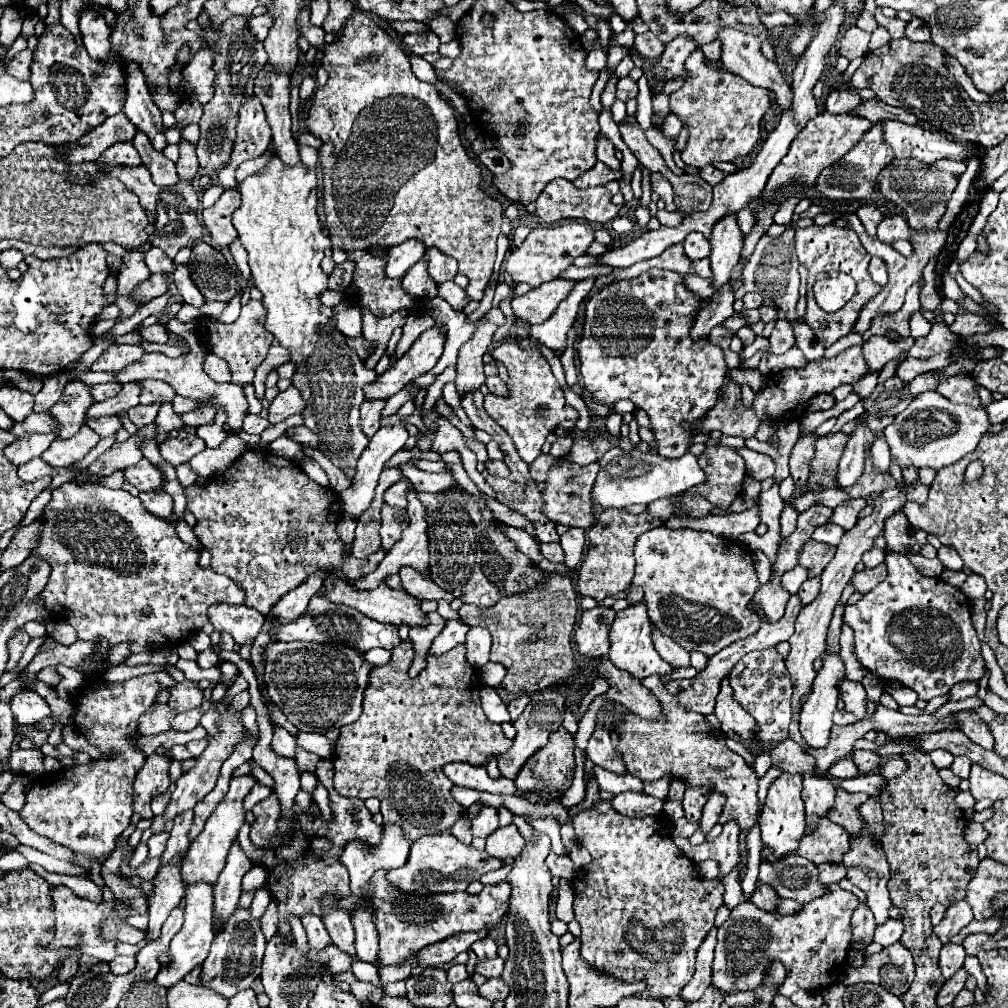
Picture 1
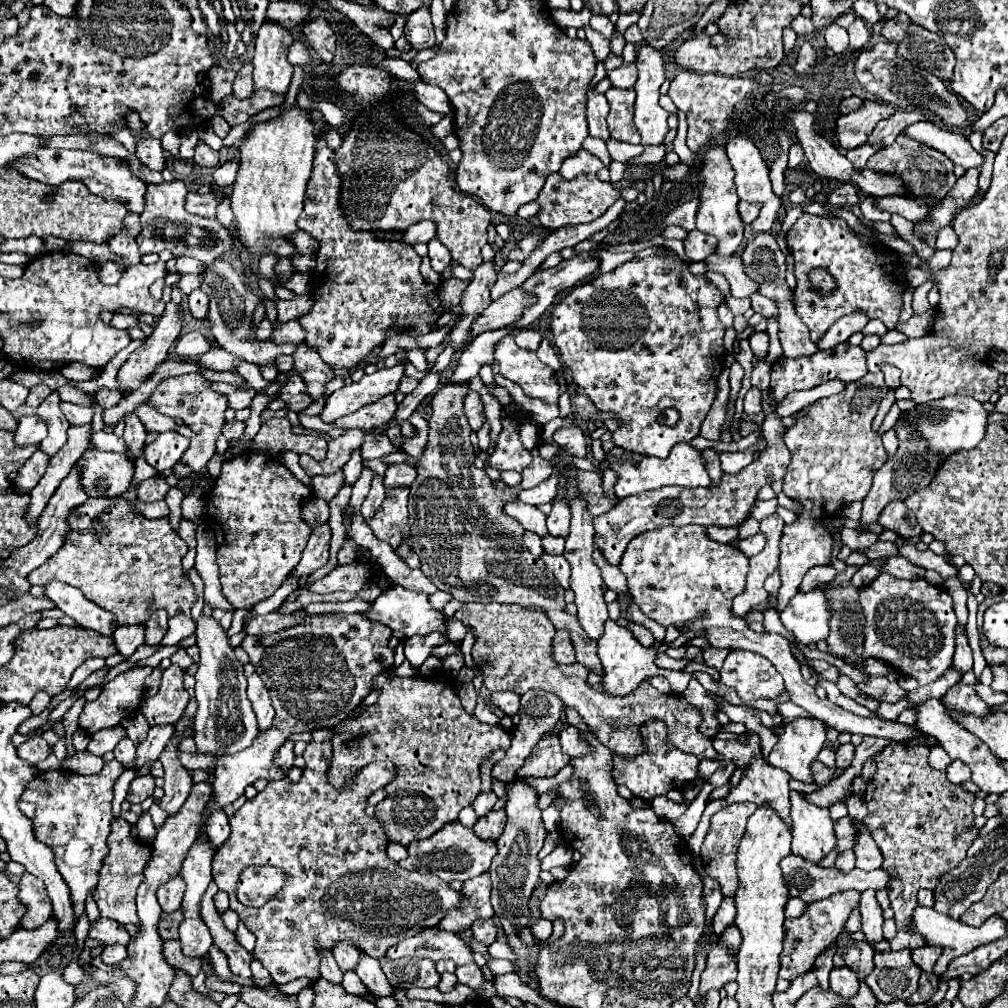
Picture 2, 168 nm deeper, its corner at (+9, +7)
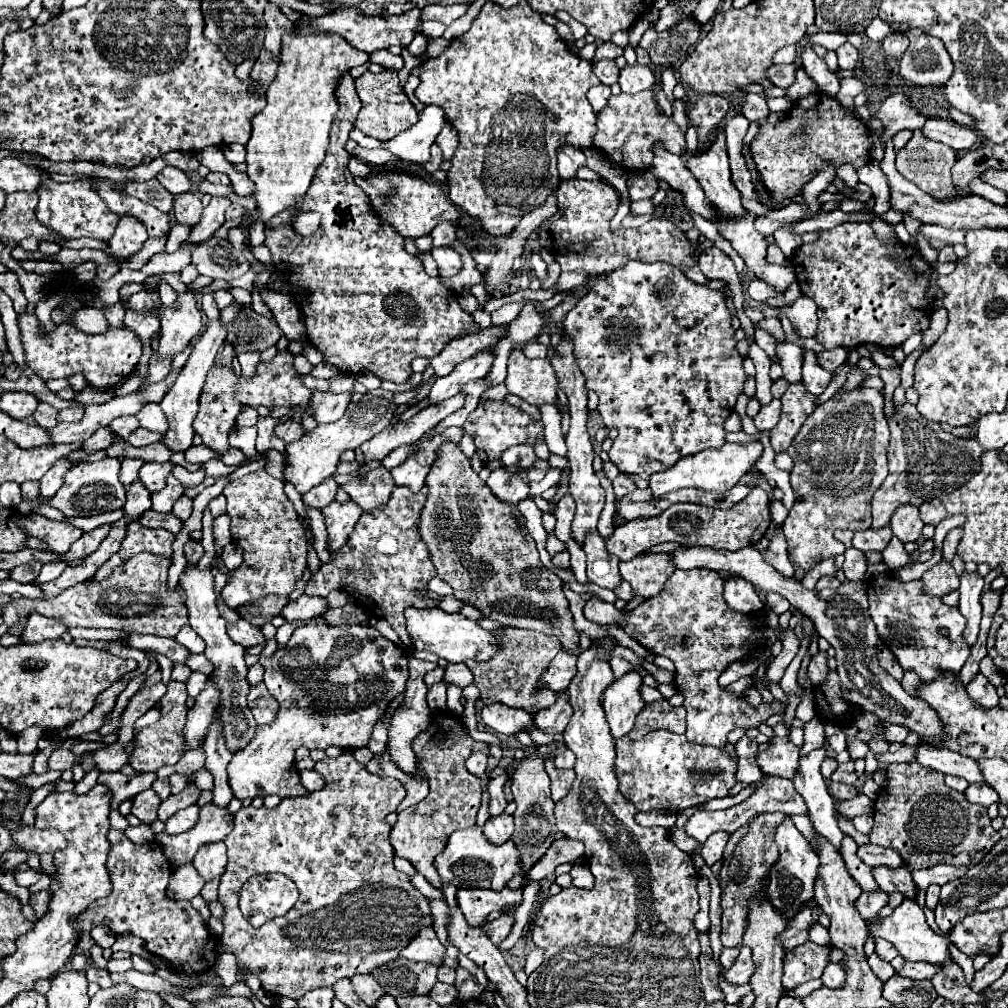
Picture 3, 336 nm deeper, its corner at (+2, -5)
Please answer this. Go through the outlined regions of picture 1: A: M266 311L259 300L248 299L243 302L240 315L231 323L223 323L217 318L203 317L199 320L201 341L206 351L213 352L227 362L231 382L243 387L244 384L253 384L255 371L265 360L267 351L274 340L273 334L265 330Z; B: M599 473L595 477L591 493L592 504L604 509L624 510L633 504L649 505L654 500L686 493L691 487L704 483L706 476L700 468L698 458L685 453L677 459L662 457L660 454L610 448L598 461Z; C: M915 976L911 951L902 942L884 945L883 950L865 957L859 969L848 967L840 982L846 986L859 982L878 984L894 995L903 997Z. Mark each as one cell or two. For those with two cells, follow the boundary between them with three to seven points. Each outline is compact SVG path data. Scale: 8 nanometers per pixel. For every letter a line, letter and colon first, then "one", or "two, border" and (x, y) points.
A: one
B: one
C: one

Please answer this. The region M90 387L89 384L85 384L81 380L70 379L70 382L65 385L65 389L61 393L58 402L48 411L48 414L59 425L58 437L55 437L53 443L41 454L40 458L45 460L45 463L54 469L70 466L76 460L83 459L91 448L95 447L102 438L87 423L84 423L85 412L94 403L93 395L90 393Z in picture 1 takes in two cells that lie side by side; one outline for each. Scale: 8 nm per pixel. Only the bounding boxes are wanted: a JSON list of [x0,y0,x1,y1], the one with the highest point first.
[[48,379,94,439],[40,423,101,469]]

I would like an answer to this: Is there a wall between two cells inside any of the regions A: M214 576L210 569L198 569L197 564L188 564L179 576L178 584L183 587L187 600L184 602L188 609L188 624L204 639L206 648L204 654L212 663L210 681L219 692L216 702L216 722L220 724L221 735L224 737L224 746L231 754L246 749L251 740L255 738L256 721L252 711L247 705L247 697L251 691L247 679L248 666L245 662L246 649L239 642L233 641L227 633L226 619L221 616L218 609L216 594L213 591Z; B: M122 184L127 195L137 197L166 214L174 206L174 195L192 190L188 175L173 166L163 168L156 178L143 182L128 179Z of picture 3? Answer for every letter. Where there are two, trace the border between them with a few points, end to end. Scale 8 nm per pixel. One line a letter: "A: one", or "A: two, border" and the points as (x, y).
A: one
B: two, border (157, 178), (158, 182), (173, 195)

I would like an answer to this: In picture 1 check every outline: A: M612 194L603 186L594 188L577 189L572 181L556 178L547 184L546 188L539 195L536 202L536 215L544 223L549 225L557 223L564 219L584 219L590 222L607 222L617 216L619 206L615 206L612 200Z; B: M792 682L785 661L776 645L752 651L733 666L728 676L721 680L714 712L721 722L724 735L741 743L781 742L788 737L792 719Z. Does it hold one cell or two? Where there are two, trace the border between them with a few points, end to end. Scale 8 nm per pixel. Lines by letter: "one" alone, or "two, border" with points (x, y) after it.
A: one
B: two, border (728, 676), (731, 696), (755, 721), (754, 732), (757, 741)

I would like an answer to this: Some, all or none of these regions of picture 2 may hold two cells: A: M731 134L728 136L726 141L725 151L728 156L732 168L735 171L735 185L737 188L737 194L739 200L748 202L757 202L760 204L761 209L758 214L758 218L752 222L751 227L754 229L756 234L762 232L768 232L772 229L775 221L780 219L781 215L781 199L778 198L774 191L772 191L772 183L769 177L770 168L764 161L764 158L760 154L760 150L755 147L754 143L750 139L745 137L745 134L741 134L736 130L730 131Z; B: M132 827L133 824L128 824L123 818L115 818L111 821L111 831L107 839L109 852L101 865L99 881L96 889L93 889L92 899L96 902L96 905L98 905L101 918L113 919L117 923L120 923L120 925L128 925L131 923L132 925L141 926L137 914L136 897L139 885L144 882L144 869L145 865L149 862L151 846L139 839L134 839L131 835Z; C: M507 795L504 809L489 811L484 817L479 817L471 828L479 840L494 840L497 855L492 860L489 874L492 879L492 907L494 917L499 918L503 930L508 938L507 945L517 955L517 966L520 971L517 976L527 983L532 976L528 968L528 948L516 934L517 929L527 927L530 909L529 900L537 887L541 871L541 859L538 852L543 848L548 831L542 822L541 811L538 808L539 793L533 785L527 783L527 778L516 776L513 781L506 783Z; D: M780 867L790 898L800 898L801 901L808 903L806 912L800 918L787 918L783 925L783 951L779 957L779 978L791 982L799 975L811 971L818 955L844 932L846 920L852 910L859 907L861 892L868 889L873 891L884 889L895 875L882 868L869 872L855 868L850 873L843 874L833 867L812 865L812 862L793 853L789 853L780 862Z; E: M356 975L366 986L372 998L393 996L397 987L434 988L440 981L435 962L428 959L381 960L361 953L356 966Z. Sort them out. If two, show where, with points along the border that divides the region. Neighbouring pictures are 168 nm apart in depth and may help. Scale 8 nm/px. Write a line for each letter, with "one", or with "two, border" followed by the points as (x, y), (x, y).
A: one
B: one
C: two, border (505, 808), (505, 824), (495, 842)
D: two, border (860, 892), (854, 889), (840, 890), (833, 892), (822, 900), (812, 901), (808, 904)
E: two, border (380, 960), (379, 966), (388, 982), (394, 988)

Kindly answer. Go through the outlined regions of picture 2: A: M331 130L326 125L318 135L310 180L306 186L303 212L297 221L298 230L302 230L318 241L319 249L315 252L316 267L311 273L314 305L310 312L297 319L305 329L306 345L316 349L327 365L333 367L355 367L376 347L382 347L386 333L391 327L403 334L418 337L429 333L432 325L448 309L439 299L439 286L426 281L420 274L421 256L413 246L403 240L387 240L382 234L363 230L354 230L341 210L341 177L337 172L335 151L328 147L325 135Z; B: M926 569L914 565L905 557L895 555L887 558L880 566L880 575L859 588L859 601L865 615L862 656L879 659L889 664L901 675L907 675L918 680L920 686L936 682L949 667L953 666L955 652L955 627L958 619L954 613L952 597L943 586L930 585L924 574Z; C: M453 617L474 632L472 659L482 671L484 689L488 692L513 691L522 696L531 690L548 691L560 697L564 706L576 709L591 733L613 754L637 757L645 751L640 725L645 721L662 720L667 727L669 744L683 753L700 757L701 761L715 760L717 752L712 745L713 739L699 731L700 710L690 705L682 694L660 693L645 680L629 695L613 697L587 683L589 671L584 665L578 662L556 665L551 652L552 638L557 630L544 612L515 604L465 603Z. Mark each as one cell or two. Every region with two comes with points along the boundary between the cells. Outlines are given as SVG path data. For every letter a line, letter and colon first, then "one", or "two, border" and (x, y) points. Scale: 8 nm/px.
A: one
B: two, border (880, 572), (886, 571), (898, 578), (905, 579), (923, 578)
C: one

